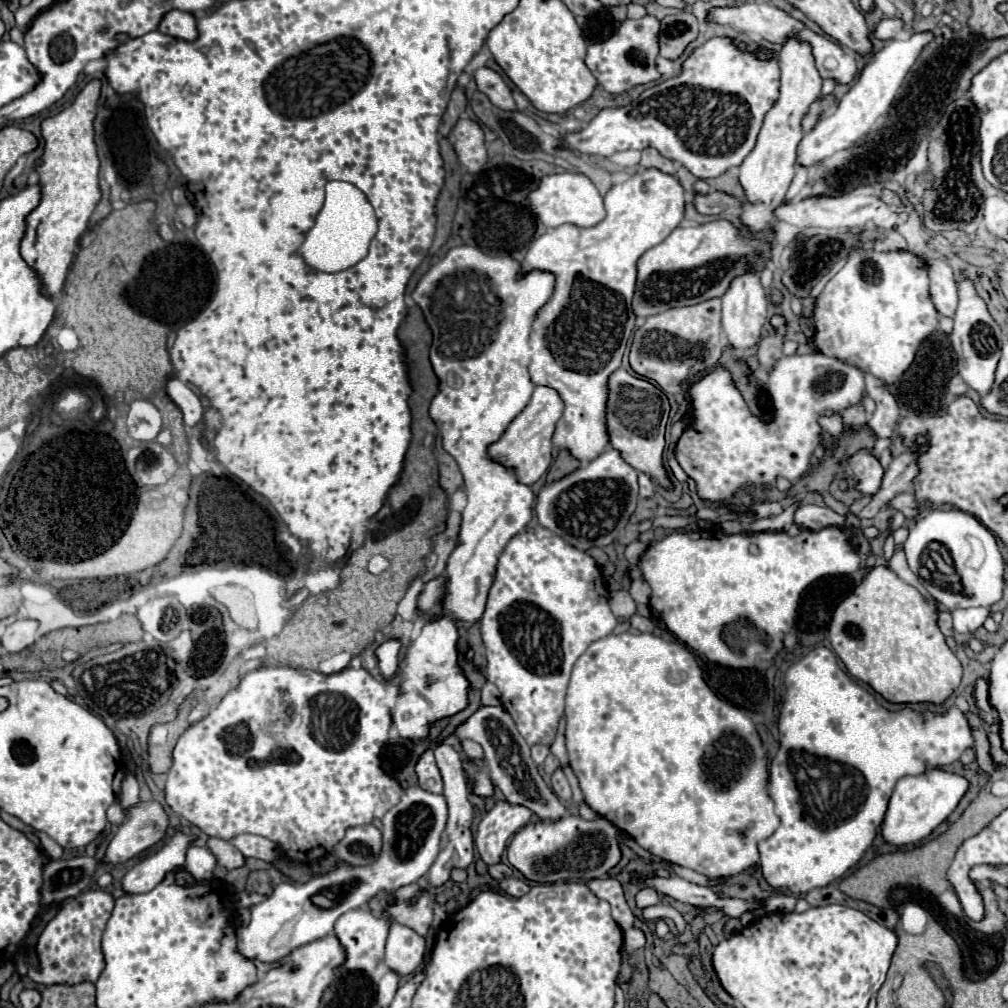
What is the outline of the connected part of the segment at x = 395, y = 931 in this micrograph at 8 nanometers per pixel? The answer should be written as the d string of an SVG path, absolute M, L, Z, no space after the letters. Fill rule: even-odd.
M391 921L385 947L385 963L399 975L413 973L425 957L425 937L411 927Z

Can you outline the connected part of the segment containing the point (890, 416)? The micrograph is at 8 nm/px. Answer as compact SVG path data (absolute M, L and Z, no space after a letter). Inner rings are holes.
M867 373L865 385L869 397L877 403L875 413L869 417L869 427L877 433L877 437L891 437L899 421L899 405L887 385L875 375Z

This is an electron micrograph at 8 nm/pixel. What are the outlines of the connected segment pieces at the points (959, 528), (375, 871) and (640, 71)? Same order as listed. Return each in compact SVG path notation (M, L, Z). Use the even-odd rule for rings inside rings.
M937 509L919 519L905 541L909 569L927 593L949 611L967 607L991 607L1003 597L1005 563L995 535L977 517L959 509Z
M413 785L403 791L401 801L383 815L381 823L383 845L371 865L339 865L335 871L315 875L307 883L289 881L275 885L265 901L251 907L251 923L237 929L237 951L249 961L273 963L295 947L329 935L335 929L335 921L347 911L363 907L371 899L393 895L397 889L419 881L439 853L441 833L447 823L447 801L443 795Z
M645 15L643 19L625 19L607 41L592 42L587 47L585 63L589 71L595 75L599 85L607 93L625 93L637 85L657 81L661 77L657 69L659 57L659 31L661 23L653 15Z

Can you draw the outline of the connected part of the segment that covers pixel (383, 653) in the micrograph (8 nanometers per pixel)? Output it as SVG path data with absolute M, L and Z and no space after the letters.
M385 641L381 647L377 647L377 659L379 659L379 669L385 677L391 677L397 671L399 663L399 641Z

